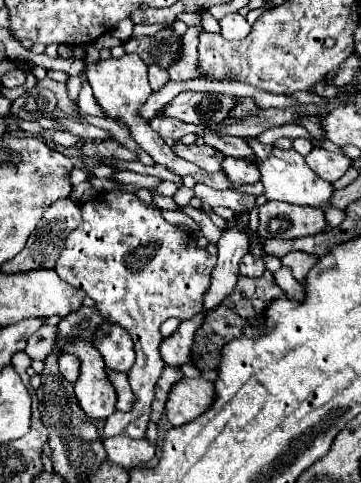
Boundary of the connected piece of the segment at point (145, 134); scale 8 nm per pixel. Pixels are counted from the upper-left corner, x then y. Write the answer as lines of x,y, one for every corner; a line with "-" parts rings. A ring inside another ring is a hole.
137,53
123,55
121,59
113,59
113,57
101,59
97,65
91,65
91,67
87,67
87,69
89,69
89,71
87,71
89,85
93,87
93,95
95,95
97,103
101,105
101,109
103,109
111,119
115,119
117,123
125,125
125,127
131,131
131,137
135,139
135,143
137,143
143,151
147,151
147,153
155,159
155,163
161,163
161,165
169,167
169,169
171,169
173,173
177,173
177,175
191,175
195,181
205,183
205,185
213,187
213,189
235,189
235,191
251,193
251,195
261,195
261,193
265,191
265,187
263,187
261,181
257,181
257,183
253,183
253,185
233,187
233,185
227,181
227,177
225,177
223,171
219,171
219,173
205,173
205,171
201,171
197,165
193,165
193,163
189,163
189,161
185,161
185,159
177,159
177,155
173,155
173,149
167,147
167,143
151,129
149,119
141,117
141,113
139,113
141,107
145,105
145,101
149,99
149,95
153,93
153,89
151,89
149,79
147,79
147,65
141,61
141,57
139,57

